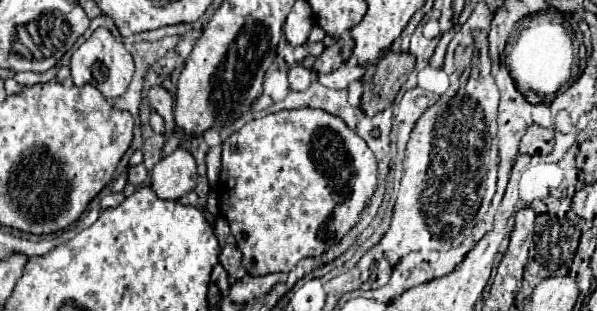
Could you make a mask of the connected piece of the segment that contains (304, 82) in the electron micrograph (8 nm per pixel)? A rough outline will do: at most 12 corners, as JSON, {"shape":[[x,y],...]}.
{"shape":[[291,67],[289,83],[293,91],[309,87],[313,73]]}

